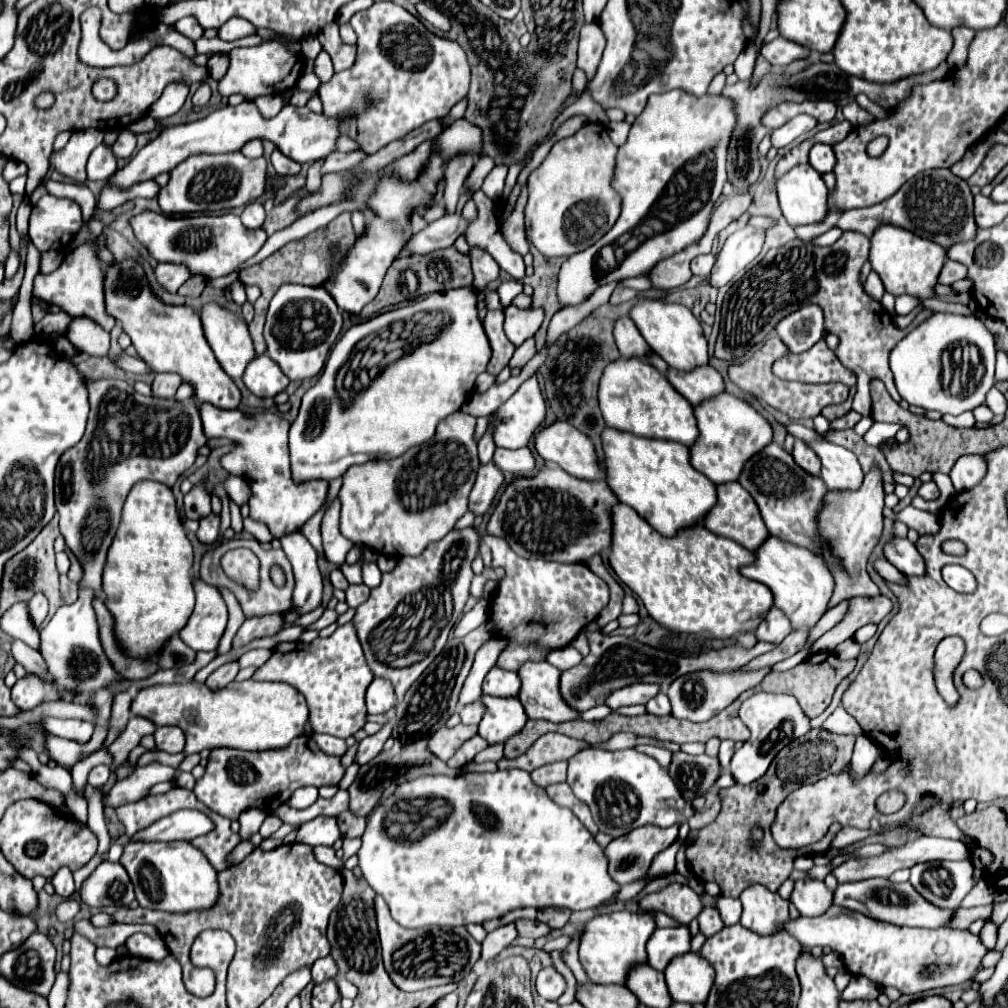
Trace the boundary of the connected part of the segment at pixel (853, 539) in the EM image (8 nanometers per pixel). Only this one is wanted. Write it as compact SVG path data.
M872 470L870 474L864 476L860 490L840 492L840 496L836 490L828 492L826 502L818 514L818 526L822 526L820 534L824 534L828 542L832 542L832 550L836 550L840 558L844 558L844 566L846 566L844 570L838 570L836 564L826 562L828 570L832 570L832 576L836 576L836 590L832 594L832 602L828 602L828 608L834 608L836 604L844 602L844 598L880 594L876 584L868 578L866 562L882 534L882 508L884 508L884 490L878 470Z

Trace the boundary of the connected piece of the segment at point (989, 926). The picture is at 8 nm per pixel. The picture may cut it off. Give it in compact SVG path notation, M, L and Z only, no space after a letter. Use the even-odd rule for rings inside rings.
M986 922L978 936L980 936L980 942L984 942L984 946L986 946L988 950L992 950L992 948L994 948L994 944L996 944L996 924Z

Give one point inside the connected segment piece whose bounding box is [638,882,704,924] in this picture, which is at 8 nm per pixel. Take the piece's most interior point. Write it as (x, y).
(676, 900)

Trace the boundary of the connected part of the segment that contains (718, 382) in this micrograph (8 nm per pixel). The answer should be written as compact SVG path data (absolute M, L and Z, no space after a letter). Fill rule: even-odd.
M700 366L688 372L668 368L666 378L674 386L674 390L680 392L692 406L724 392L724 380L712 366Z

